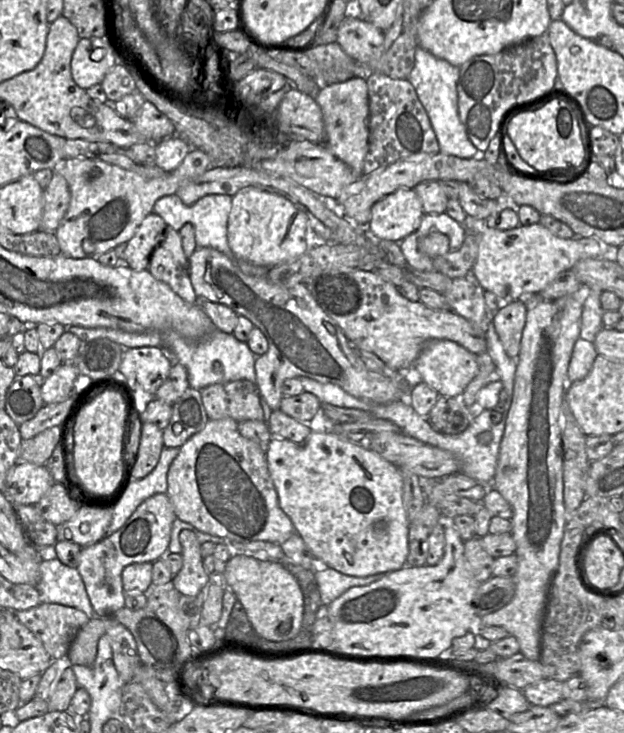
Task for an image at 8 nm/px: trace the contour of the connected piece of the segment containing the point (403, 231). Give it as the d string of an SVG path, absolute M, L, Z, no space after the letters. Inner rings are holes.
M399 188L374 203L370 231L376 239L399 242L418 229L423 215L421 199L414 189Z

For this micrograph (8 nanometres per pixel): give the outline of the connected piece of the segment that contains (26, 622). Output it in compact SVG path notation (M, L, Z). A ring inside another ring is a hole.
M42 601L39 605L27 610L13 612L15 612L17 620L42 642L52 660L65 659L78 631L90 620L81 610L46 601Z

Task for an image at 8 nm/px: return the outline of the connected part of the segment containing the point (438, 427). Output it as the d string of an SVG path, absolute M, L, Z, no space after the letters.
M439 396L427 420L435 431L455 435L467 429L472 415L460 397Z

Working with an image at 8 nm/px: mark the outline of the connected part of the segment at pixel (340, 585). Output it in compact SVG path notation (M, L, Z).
M319 565L313 571L320 589L322 605L326 606L350 588L372 584L386 575L386 573L379 573L368 577L353 577L344 575L326 565Z

